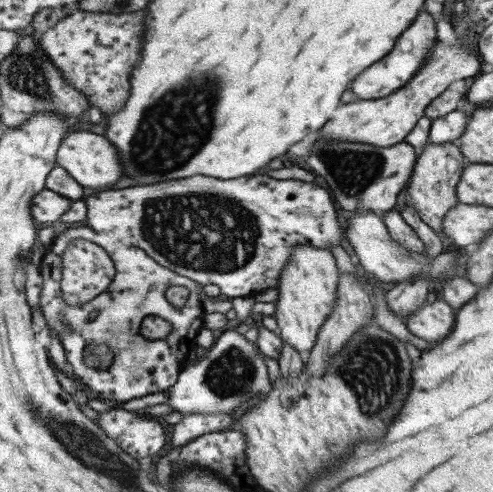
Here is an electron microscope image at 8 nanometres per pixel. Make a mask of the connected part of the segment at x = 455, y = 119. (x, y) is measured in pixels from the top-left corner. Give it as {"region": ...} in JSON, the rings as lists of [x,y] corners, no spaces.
{"region":[[[457,109],[435,118],[429,130],[429,142],[434,144],[451,142],[459,147],[461,145],[459,138],[463,135],[468,119],[469,117],[465,113]]]}

